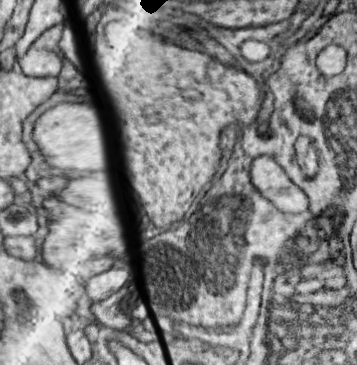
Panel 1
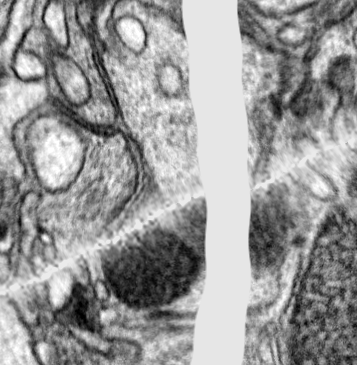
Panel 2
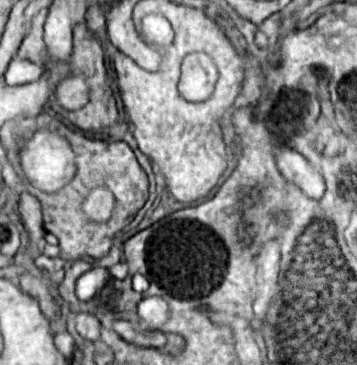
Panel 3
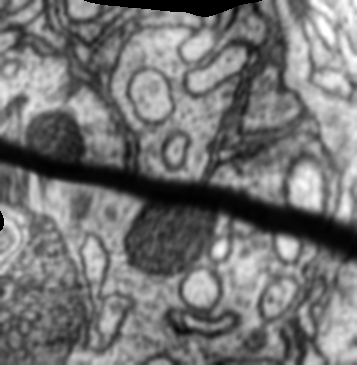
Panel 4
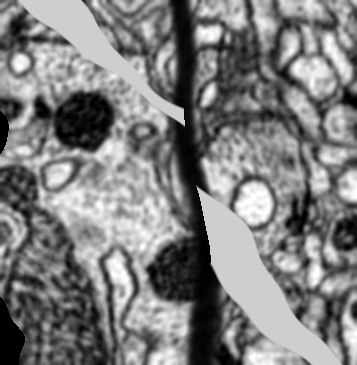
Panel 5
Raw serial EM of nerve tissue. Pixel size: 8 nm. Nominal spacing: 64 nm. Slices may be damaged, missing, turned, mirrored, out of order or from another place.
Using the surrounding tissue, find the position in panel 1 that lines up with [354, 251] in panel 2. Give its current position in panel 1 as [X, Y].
[328, 266]

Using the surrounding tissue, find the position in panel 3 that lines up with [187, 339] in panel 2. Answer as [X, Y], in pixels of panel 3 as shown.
[221, 333]

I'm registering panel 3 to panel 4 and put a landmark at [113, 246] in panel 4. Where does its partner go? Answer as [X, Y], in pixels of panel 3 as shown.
[242, 258]

